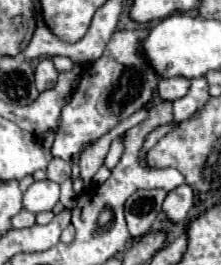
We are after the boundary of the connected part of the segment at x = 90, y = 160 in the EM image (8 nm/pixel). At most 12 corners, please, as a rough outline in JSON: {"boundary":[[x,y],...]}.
{"boundary":[[147,109],[121,121],[101,139],[89,143],[79,157],[81,173],[73,187],[77,193],[89,187],[103,165],[111,141],[141,123]]}

